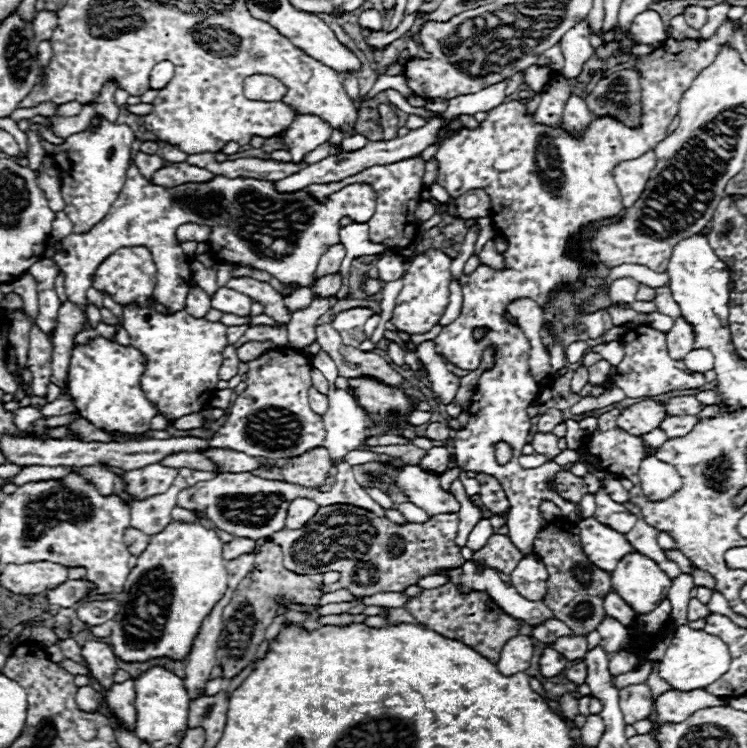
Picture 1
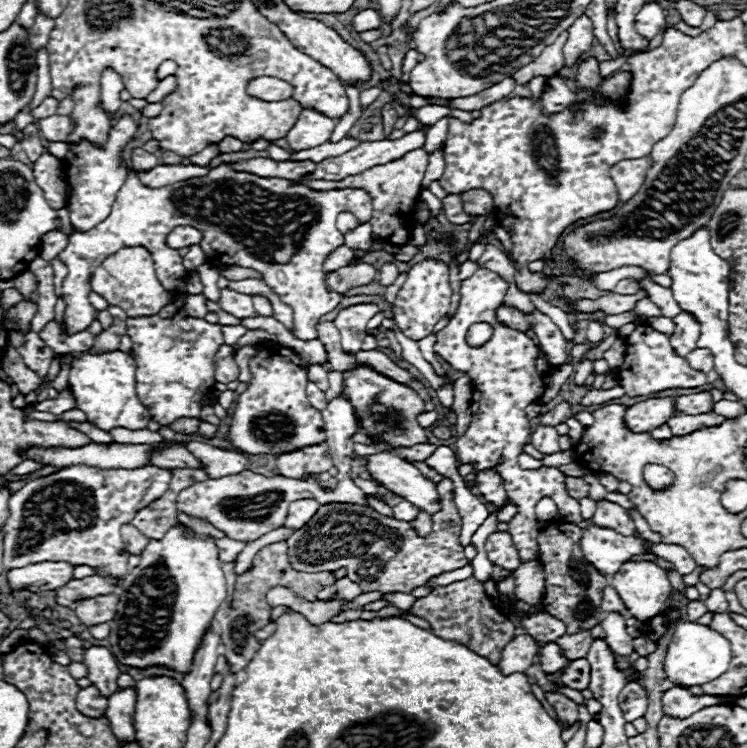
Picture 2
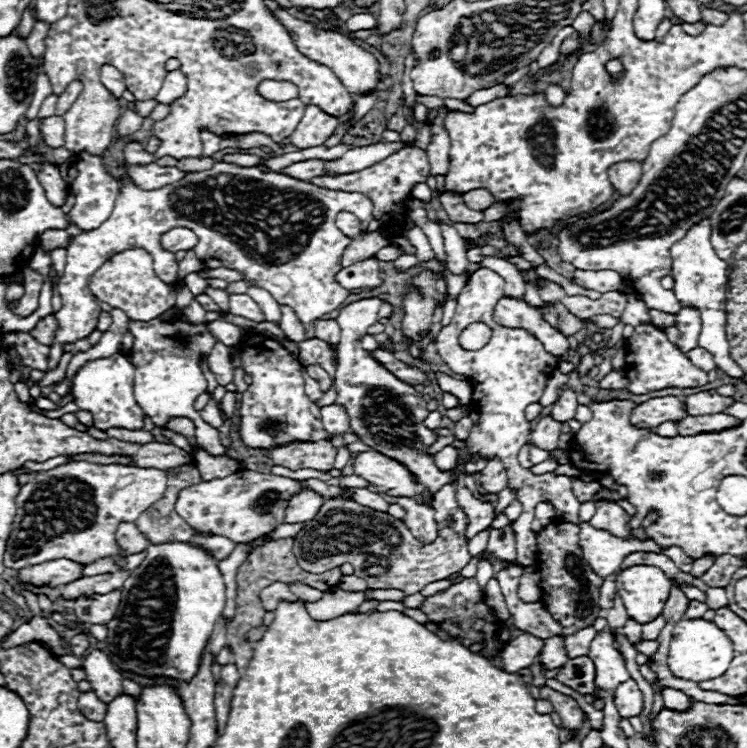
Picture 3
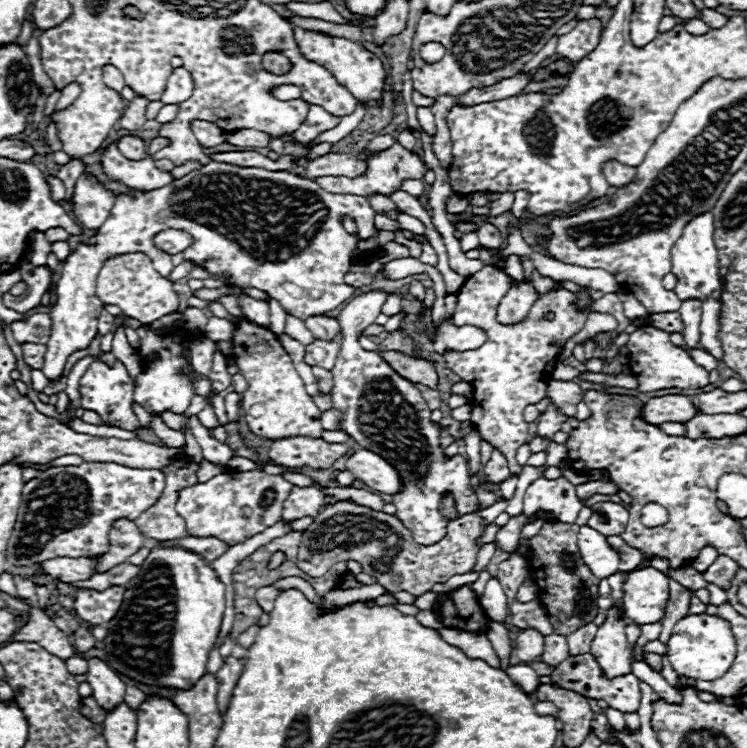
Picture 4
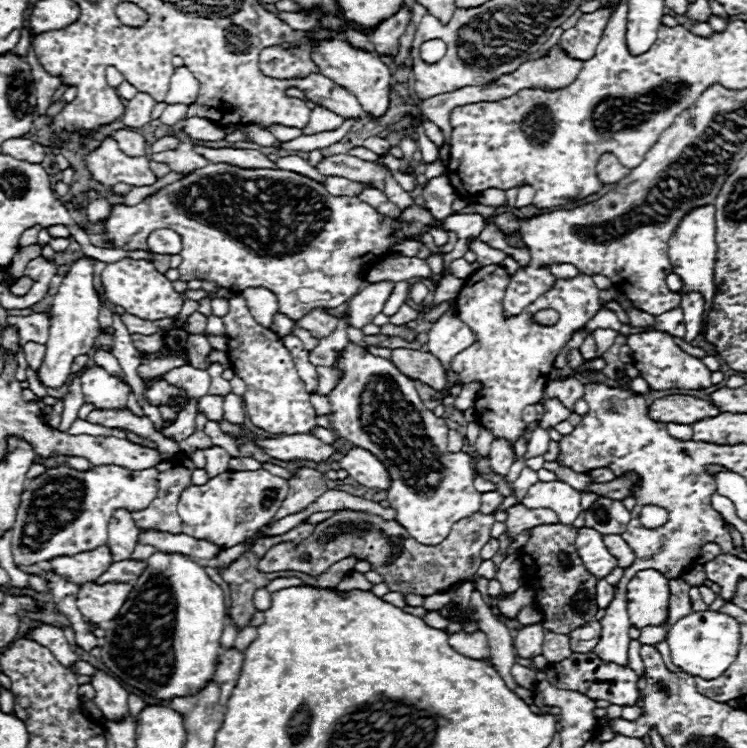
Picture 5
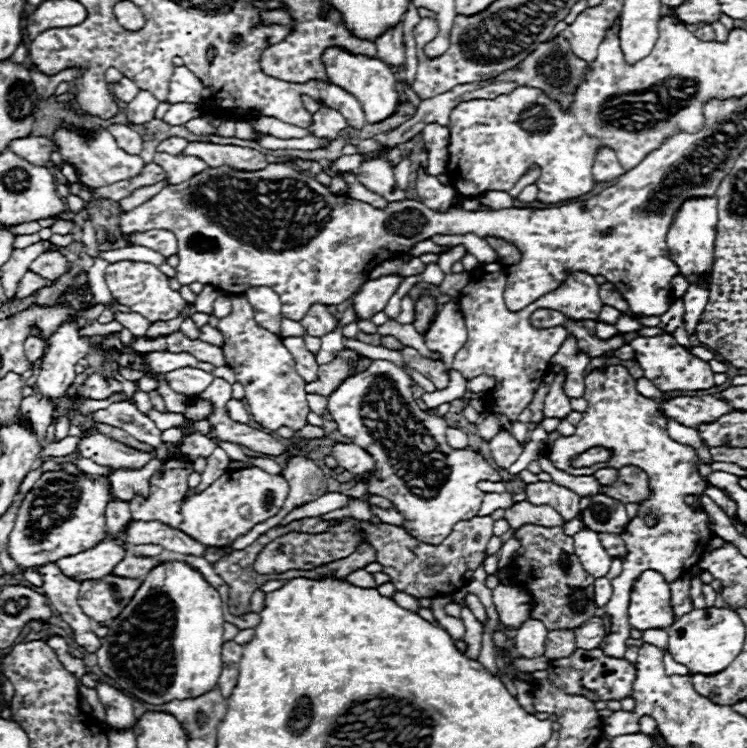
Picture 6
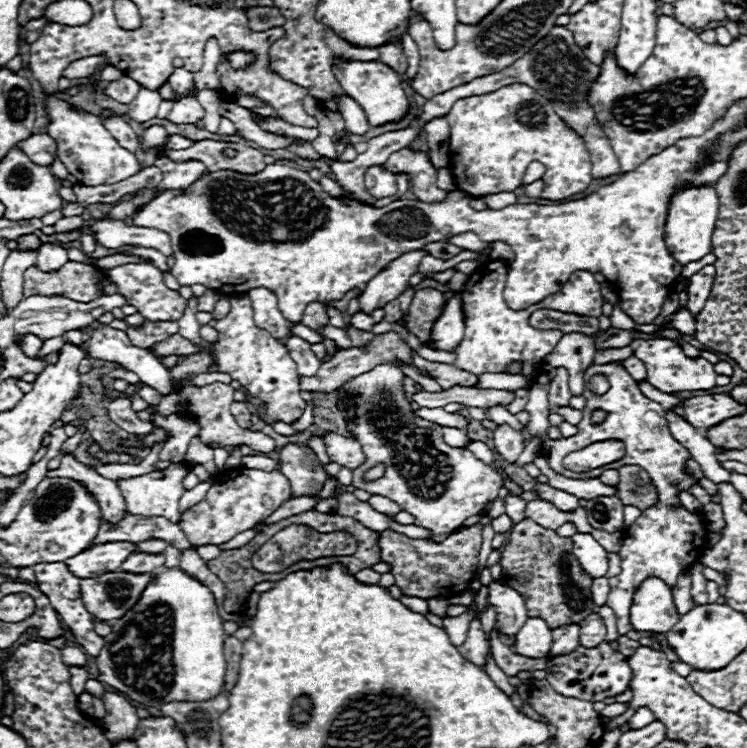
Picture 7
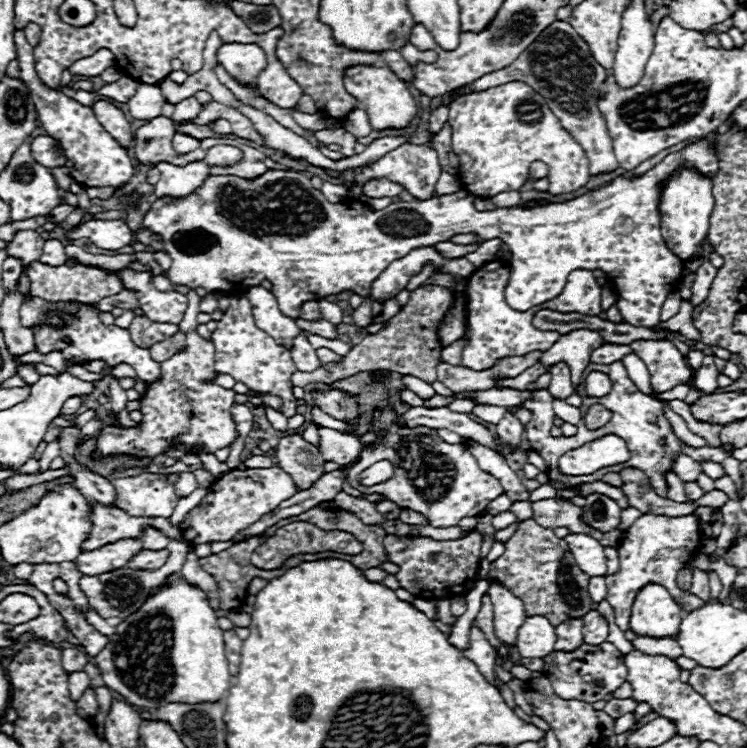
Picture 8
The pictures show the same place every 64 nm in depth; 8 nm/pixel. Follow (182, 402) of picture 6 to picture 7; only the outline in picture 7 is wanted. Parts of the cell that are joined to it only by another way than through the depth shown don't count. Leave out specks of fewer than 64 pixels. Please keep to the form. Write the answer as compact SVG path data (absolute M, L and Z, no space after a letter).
M94 322L86 328L92 332L92 338L86 340L82 348L86 348L90 356L122 364L124 368L136 372L142 382L156 388L160 394L168 396L168 392L172 392L168 370L156 360L156 356L148 348L132 346L126 332L108 328L100 322Z

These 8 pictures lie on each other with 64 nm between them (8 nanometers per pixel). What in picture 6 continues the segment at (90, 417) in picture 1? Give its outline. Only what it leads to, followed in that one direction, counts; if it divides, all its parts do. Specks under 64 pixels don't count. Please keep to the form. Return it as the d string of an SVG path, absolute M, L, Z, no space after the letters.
M90 374L84 380L84 396L90 400L106 400L116 392L122 392L122 384L117 380L104 378L102 374Z

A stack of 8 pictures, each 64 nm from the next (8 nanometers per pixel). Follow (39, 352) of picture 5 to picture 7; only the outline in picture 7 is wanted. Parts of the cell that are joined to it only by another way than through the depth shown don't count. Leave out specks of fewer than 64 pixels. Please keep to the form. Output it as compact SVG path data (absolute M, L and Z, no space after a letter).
M26 334L22 340L20 340L20 346L22 346L22 352L28 356L28 358L36 358L36 354L40 352L42 348L42 340L34 334Z

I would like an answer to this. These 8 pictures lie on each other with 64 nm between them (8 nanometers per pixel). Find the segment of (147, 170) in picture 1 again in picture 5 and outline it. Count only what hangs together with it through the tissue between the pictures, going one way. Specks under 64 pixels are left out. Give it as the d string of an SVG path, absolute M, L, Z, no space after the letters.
M118 130L112 134L112 138L118 142L120 150L126 156L146 156L146 140L130 130Z

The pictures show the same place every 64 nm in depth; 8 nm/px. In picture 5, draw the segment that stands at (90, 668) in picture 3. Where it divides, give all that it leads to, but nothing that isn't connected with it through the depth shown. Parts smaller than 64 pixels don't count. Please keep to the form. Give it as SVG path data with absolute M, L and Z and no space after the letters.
M96 668L94 676L90 678L90 684L96 690L94 702L108 720L116 720L116 718L130 714L128 712L128 690L124 690L122 682L116 676L112 676L106 670Z

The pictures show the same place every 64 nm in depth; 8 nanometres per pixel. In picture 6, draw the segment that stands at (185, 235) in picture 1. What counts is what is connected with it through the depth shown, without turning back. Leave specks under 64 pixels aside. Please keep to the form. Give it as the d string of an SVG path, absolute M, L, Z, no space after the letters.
M148 230L148 232L142 232L142 234L132 234L130 240L134 244L140 244L140 246L146 246L146 248L152 248L156 252L160 252L162 256L172 256L178 252L178 240L172 232L168 230Z

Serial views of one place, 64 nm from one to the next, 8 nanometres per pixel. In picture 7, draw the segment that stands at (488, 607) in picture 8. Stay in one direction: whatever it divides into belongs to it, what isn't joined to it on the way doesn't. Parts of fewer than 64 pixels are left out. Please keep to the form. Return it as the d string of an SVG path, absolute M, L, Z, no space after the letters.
M496 632L492 634L492 652L494 652L496 664L504 670L506 676L516 676L518 672L546 670L546 658L524 658L524 656L514 654L512 648L502 644Z

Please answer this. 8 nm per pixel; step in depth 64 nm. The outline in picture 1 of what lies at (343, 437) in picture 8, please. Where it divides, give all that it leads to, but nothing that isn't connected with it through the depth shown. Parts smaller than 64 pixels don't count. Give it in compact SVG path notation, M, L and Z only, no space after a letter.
M384 466L384 474L394 478L396 488L408 496L408 502L416 504L430 516L460 510L460 502L454 494L440 488L438 474L422 470L420 466L406 466L398 474L390 466Z

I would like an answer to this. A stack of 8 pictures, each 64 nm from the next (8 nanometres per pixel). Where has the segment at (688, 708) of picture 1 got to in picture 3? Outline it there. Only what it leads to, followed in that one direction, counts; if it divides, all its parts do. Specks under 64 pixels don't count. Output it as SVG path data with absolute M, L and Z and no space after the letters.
M664 688L662 690L662 698L664 698L664 706L678 710L678 712L686 712L690 708L690 698L682 692L682 690L674 690L674 688Z

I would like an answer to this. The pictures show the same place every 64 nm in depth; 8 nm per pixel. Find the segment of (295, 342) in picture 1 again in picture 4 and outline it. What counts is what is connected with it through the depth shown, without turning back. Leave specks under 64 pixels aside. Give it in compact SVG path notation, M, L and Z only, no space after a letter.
M210 162L200 170L194 170L180 180L174 180L172 184L140 192L130 190L116 198L116 204L108 216L108 220L96 230L94 236L82 238L80 244L74 248L74 252L68 256L60 280L58 280L58 304L52 306L52 334L48 340L46 360L42 372L50 380L58 380L58 376L64 370L66 358L74 350L88 348L90 340L98 334L98 316L104 308L104 304L96 296L96 276L104 264L106 258L126 252L144 252L152 258L154 268L160 272L160 276L168 278L168 274L174 270L172 256L158 252L154 246L152 236L164 228L180 228L194 236L194 244L184 250L184 260L190 260L198 264L200 268L208 270L210 274L228 272L232 274L232 280L228 284L236 284L242 288L258 288L268 292L274 300L280 302L280 306L288 312L292 312L296 318L306 320L310 316L322 316L340 304L344 304L352 294L354 288L344 284L344 274L350 268L350 252L356 246L356 238L348 234L342 226L338 216L348 214L358 222L360 236L370 238L378 230L374 228L374 210L366 196L352 196L352 194L330 194L322 190L314 180L296 176L288 170L264 170L264 168L240 168L232 164L220 164Z

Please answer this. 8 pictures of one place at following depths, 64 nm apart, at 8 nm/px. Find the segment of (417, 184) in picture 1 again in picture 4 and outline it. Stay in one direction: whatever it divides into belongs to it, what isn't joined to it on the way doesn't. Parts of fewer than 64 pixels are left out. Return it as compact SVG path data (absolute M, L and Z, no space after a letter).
M398 142L386 150L382 154L382 158L372 158L368 164L368 172L364 172L356 178L346 178L346 176L320 176L316 178L316 184L320 184L320 188L324 188L326 192L334 194L352 194L360 196L370 196L370 194L382 194L382 196L392 196L394 190L402 188L404 180L422 180L426 174L426 164L422 162L422 158L410 150L406 150L404 146L400 146Z

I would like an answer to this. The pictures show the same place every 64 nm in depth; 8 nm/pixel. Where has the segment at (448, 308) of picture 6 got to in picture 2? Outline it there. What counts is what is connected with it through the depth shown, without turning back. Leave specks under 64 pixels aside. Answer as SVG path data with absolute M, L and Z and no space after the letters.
M474 324L468 330L468 344L482 346L492 336L492 328L488 324Z

